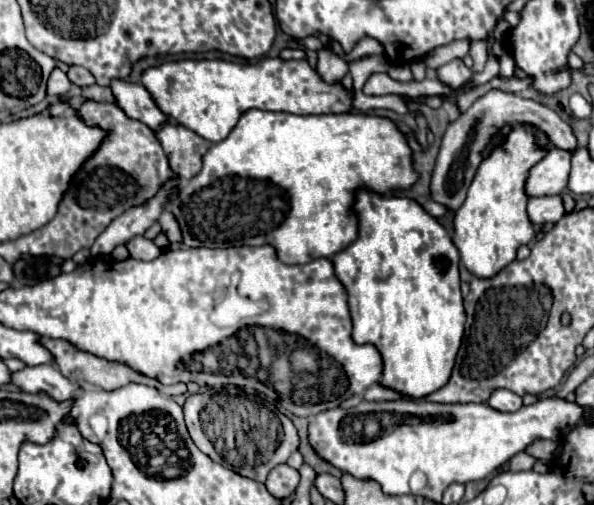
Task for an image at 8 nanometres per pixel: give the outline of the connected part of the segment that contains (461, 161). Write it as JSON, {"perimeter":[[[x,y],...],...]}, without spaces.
{"perimeter":[[[491,90],[485,96],[481,96],[479,100],[475,100],[467,112],[463,112],[457,120],[453,120],[449,124],[449,128],[443,136],[441,148],[439,148],[437,164],[435,164],[431,186],[429,186],[431,200],[447,206],[447,210],[457,210],[467,196],[467,188],[475,176],[479,162],[485,158],[485,150],[507,126],[513,126],[519,122],[535,124],[539,130],[543,130],[545,134],[549,134],[553,138],[553,144],[557,148],[567,148],[567,150],[577,148],[571,126],[565,124],[551,108],[547,108],[535,100],[525,100],[521,96],[513,96],[503,90]]]}

